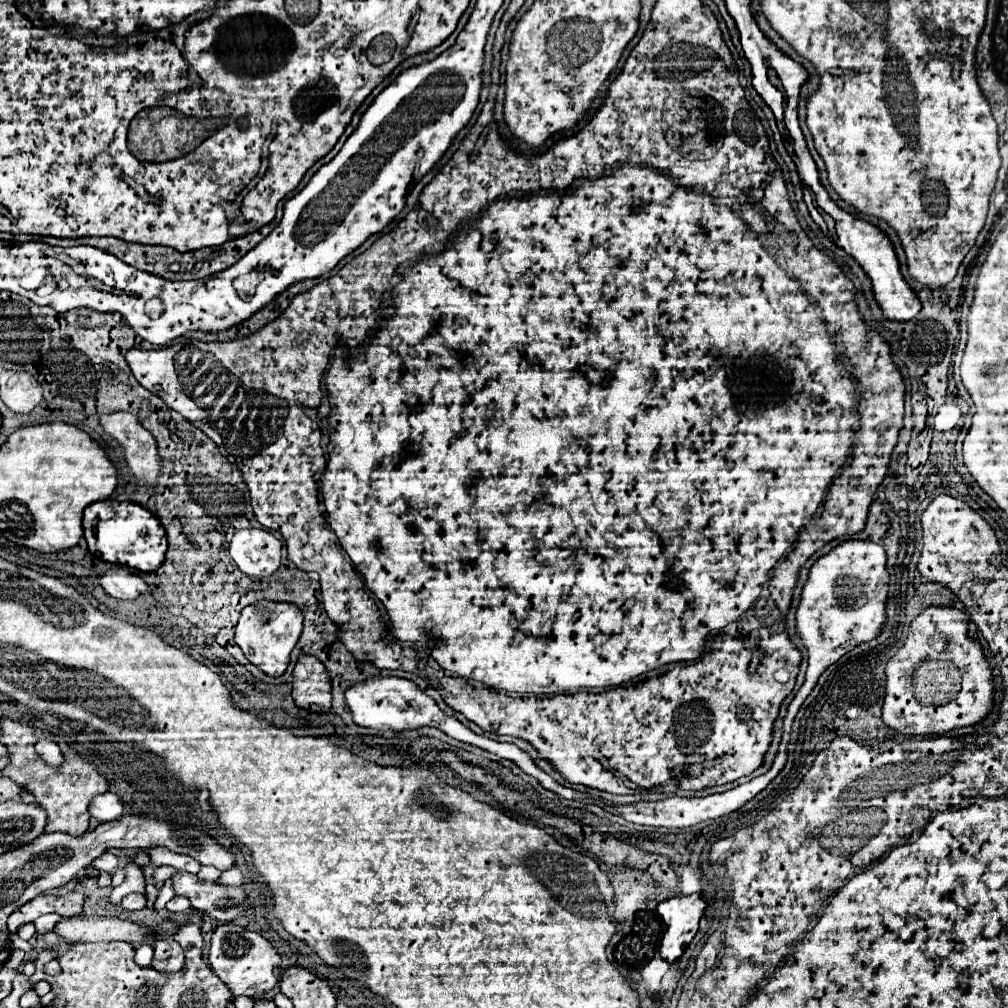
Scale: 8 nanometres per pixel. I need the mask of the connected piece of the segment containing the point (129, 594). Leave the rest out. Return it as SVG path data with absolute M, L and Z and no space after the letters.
M113 568L105 572L101 576L101 586L109 596L117 600L135 600L141 594L149 592L147 582L129 568Z

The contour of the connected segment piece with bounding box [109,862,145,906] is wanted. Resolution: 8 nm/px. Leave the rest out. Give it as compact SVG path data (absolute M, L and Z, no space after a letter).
M133 862L127 864L125 870L127 870L127 878L123 880L121 886L113 888L113 892L111 892L111 896L109 896L109 902L111 902L113 906L121 904L121 898L127 896L127 894L131 894L131 892L141 892L141 894L145 894L145 878L143 878L143 872L141 872Z

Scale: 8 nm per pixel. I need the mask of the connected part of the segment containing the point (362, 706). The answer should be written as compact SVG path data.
M371 676L367 680L361 680L361 682L355 682L351 686L347 686L345 690L345 700L347 700L347 706L353 714L353 720L355 724L359 726L369 726L369 728L375 728L375 730L409 730L409 728L419 728L419 726L435 726L439 730L443 730L445 734L449 734L451 738L459 740L459 742L467 742L471 746L477 746L477 748L483 748L487 752L493 752L501 758L507 758L507 760L513 760L515 764L519 764L519 768L523 772L527 772L529 776L537 778L543 788L559 794L561 798L569 798L569 800L583 800L583 794L573 790L573 788L567 788L559 782L555 782L545 770L541 770L535 760L525 752L521 750L519 746L515 744L505 744L505 742L495 742L495 740L489 740L485 736L477 736L473 730L469 730L465 724L461 724L457 718L451 718L447 716L445 712L439 710L439 706L435 704L435 700L431 696L427 696L415 682L411 680L405 680L405 678L397 678L397 676Z

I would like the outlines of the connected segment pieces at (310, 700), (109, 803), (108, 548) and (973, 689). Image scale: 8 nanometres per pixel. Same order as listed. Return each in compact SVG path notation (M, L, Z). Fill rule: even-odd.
M303 654L293 670L293 698L299 708L327 712L331 708L331 680L325 666Z
M105 792L105 794L91 800L89 814L93 818L97 818L99 822L113 822L113 820L117 820L121 816L121 808L123 806L121 806L119 798L115 794L111 794L111 792Z
M109 498L87 506L83 530L89 552L105 562L129 566L139 572L155 572L165 560L167 538L159 518L135 502L117 502Z
M929 606L911 622L905 644L885 666L883 722L905 736L945 734L987 716L993 704L991 670L981 646L969 640L969 618L951 606Z

